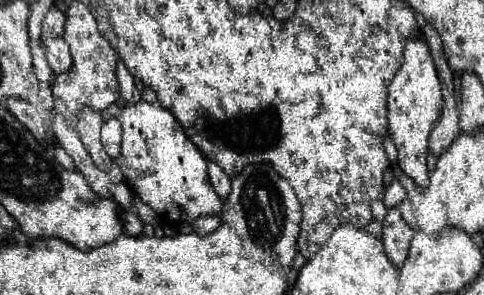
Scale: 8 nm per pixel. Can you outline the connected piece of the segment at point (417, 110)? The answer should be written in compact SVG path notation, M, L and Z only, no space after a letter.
M410 41L404 49L404 59L388 87L388 133L392 143L398 147L396 165L414 181L416 187L426 187L430 171L426 167L428 133L434 127L442 107L442 87L434 73L434 63L424 41Z

